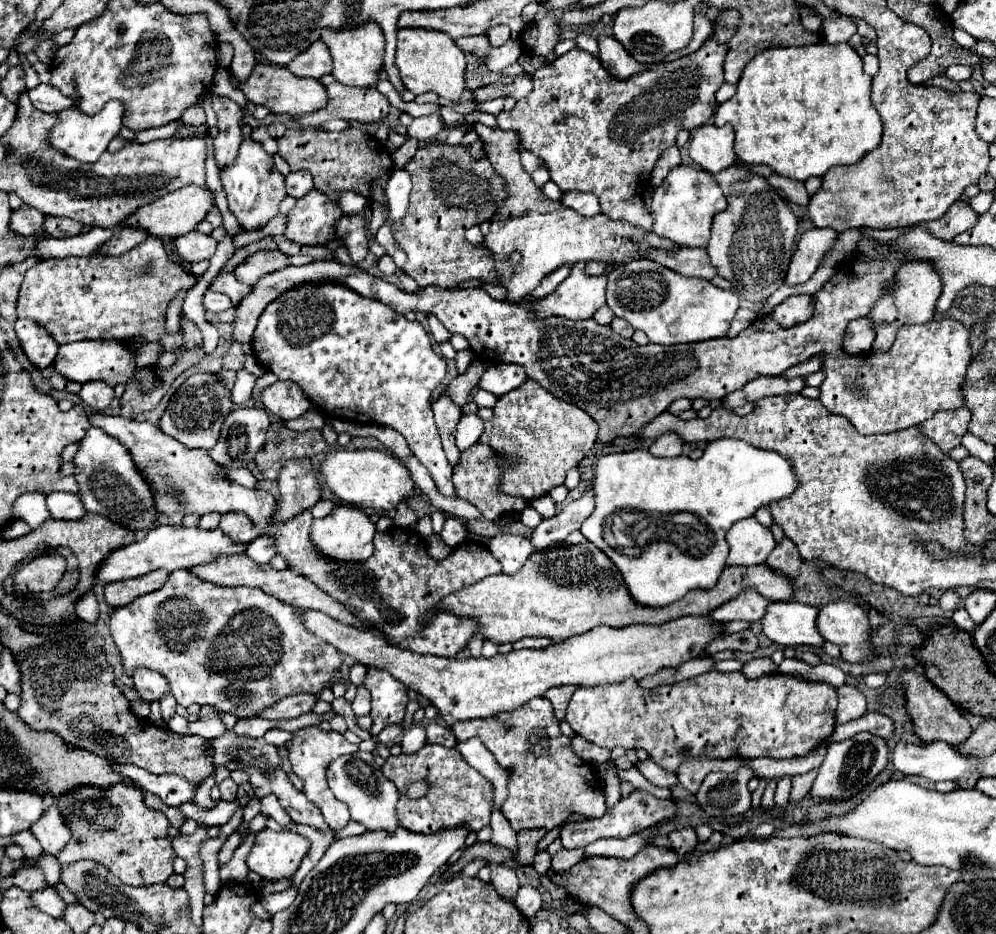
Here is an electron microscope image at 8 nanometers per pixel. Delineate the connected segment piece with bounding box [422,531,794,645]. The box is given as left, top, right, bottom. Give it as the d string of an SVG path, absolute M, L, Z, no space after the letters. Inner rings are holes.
M576 531L566 541L560 541L558 547L550 547L542 553L532 553L522 569L514 575L490 575L474 585L446 595L444 601L422 619L422 625L430 621L432 613L452 611L456 617L476 619L476 631L480 631L484 639L498 645L514 643L522 637L548 637L552 641L566 641L598 625L620 629L638 623L662 625L684 615L710 615L716 607L748 587L756 587L766 599L772 601L788 601L794 593L794 585L766 565L726 567L714 589L694 589L680 601L674 601L660 609L640 607L632 601L620 571L614 571L614 563L608 561L608 557L596 545L588 543L580 531ZM544 571L556 571L556 581L550 579Z

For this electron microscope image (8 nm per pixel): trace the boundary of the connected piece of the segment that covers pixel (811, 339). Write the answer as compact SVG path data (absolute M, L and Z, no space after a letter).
M892 255L886 261L870 259L870 261L852 261L852 269L842 269L838 271L818 293L816 293L816 311L812 319L798 323L796 327L780 327L774 323L772 317L760 317L756 319L748 329L744 329L738 337L728 339L710 339L708 343L684 343L684 345L636 345L632 339L620 337L612 327L598 325L594 319L586 321L572 321L564 317L546 317L546 319L536 319L524 303L520 305L510 305L504 301L492 299L484 289L442 289L436 285L418 289L414 293L406 293L398 289L396 285L372 277L366 271L352 267L352 265L342 265L338 261L316 261L310 265L302 267L286 267L280 269L272 275L264 275L252 289L252 293L240 301L236 307L236 319L234 319L234 339L238 343L250 343L252 333L256 329L256 323L268 303L272 299L280 297L284 291L290 291L292 287L298 287L300 283L344 283L352 287L358 295L376 299L394 311L406 315L408 311L422 311L426 315L436 315L438 321L450 331L450 333L460 333L470 341L470 349L476 355L476 359L484 361L506 361L506 363L518 363L526 369L528 377L532 377L536 383L540 383L546 391L552 395L578 405L584 409L596 423L598 423L598 441L600 443L610 443L614 437L630 437L642 427L646 427L654 417L660 413L668 411L672 401L686 397L686 399L724 399L728 393L744 387L748 381L760 377L760 375L782 375L788 367L798 365L812 355L824 355L822 359L822 371L826 375L824 383L820 385L820 403L836 413L846 417L862 435L870 433L890 433L890 431L900 431L908 429L912 425L920 425L922 421L930 419L936 411L944 409L960 409L964 407L964 395L962 395L962 385L966 377L968 363L972 359L972 349L968 343L968 329L960 321L928 321L926 325L902 325L896 333L896 341L892 343L890 351L870 351L866 355L848 355L842 349L842 337L848 327L848 323L856 317L866 317L868 311L872 309L872 303L882 295L884 285L888 283L890 275L896 275L896 267L900 267L904 261L900 255Z

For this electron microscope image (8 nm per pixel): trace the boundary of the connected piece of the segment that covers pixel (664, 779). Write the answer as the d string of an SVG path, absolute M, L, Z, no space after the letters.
M652 759L640 761L636 767L638 767L638 771L640 771L648 781L652 781L654 785L660 785L660 787L674 787L674 785L678 783L676 773L658 767Z

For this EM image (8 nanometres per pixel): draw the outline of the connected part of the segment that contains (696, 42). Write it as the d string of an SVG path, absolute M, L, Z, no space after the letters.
M702 11L702 13L698 13L698 15L694 17L694 35L692 35L690 47L686 47L684 51L678 51L678 53L674 55L674 59L678 59L678 57L684 57L684 55L690 55L690 53L698 51L698 49L702 47L702 43L710 37L710 33L712 33L712 21L710 21L710 19L706 17L706 13Z

